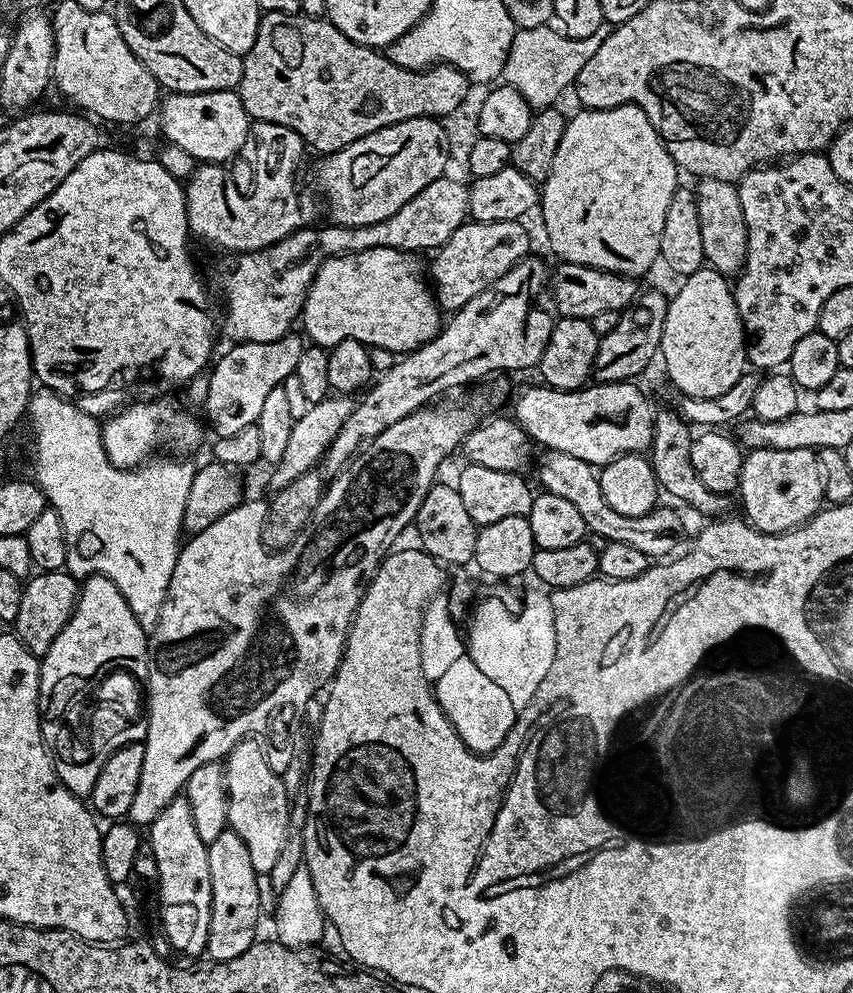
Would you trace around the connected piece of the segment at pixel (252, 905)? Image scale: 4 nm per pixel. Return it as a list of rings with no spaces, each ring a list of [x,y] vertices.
[[[229,828],[208,845],[207,858],[210,863],[212,910],[205,951],[211,961],[228,963],[255,943],[255,928],[260,914],[259,875],[246,844]]]

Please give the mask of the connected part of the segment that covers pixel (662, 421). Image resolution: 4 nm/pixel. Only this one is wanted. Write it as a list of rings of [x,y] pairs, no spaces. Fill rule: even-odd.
[[[658,408],[653,413],[653,434],[650,459],[655,472],[657,485],[672,496],[680,500],[679,503],[687,504],[695,509],[704,518],[720,518],[727,515],[733,500],[729,495],[706,489],[698,474],[694,471],[690,459],[690,446],[694,432],[691,425],[680,415],[675,408]]]

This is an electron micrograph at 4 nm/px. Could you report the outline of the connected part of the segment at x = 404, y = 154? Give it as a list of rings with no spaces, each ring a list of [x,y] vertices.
[[[419,116],[391,124],[346,146],[341,152],[325,155],[320,176],[324,179],[324,196],[328,199],[331,223],[353,228],[370,226],[374,222],[382,222],[382,218],[390,218],[390,214],[394,214],[394,210],[402,210],[402,206],[406,206],[406,202],[410,202],[418,190],[426,190],[430,182],[444,175],[446,156],[446,130],[439,119],[431,116]]]

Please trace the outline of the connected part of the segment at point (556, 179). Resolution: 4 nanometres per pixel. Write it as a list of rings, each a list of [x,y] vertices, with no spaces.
[[[623,104],[617,108],[590,108],[577,111],[576,117],[568,120],[566,130],[562,134],[562,142],[558,146],[558,154],[554,154],[554,170],[550,170],[548,179],[542,185],[542,208],[544,204],[544,232],[548,235],[548,244],[560,255],[565,264],[581,264],[598,270],[613,272],[619,276],[640,278],[643,272],[652,268],[652,263],[660,260],[660,243],[662,242],[662,226],[666,226],[666,209],[670,207],[670,198],[674,198],[678,187],[676,175],[678,169],[670,158],[668,146],[654,130],[650,118],[642,114],[637,104]]]

